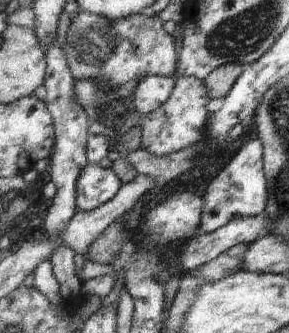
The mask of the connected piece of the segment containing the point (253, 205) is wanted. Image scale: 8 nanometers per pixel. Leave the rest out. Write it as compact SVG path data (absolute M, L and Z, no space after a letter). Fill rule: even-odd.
M259 139L242 145L229 163L208 183L204 194L204 209L199 233L214 233L226 227L235 217L259 217L266 211L269 202L269 189L267 183L264 147Z

